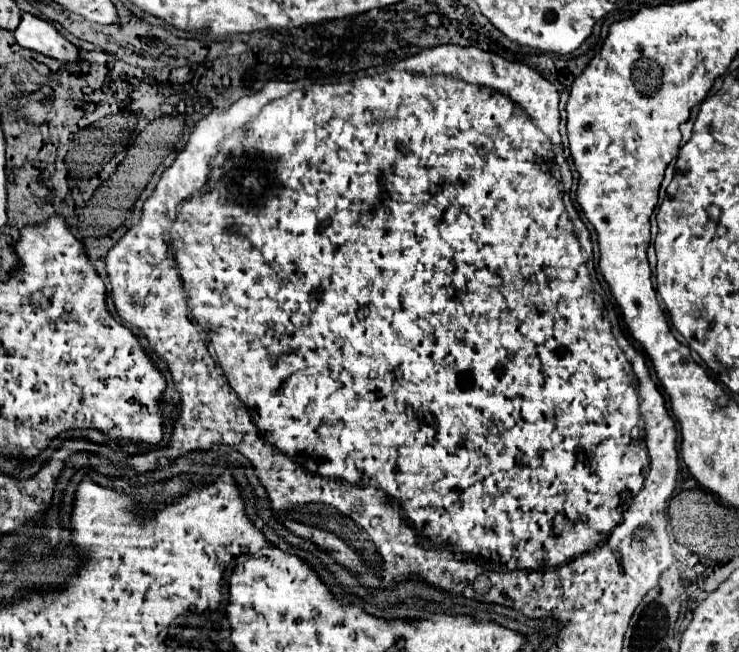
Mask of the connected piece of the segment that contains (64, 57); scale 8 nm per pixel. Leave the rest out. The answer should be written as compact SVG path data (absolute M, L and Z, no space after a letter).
M23 13L23 19L15 29L15 39L21 47L57 59L61 63L79 61L77 45L67 41L51 23L31 13Z

